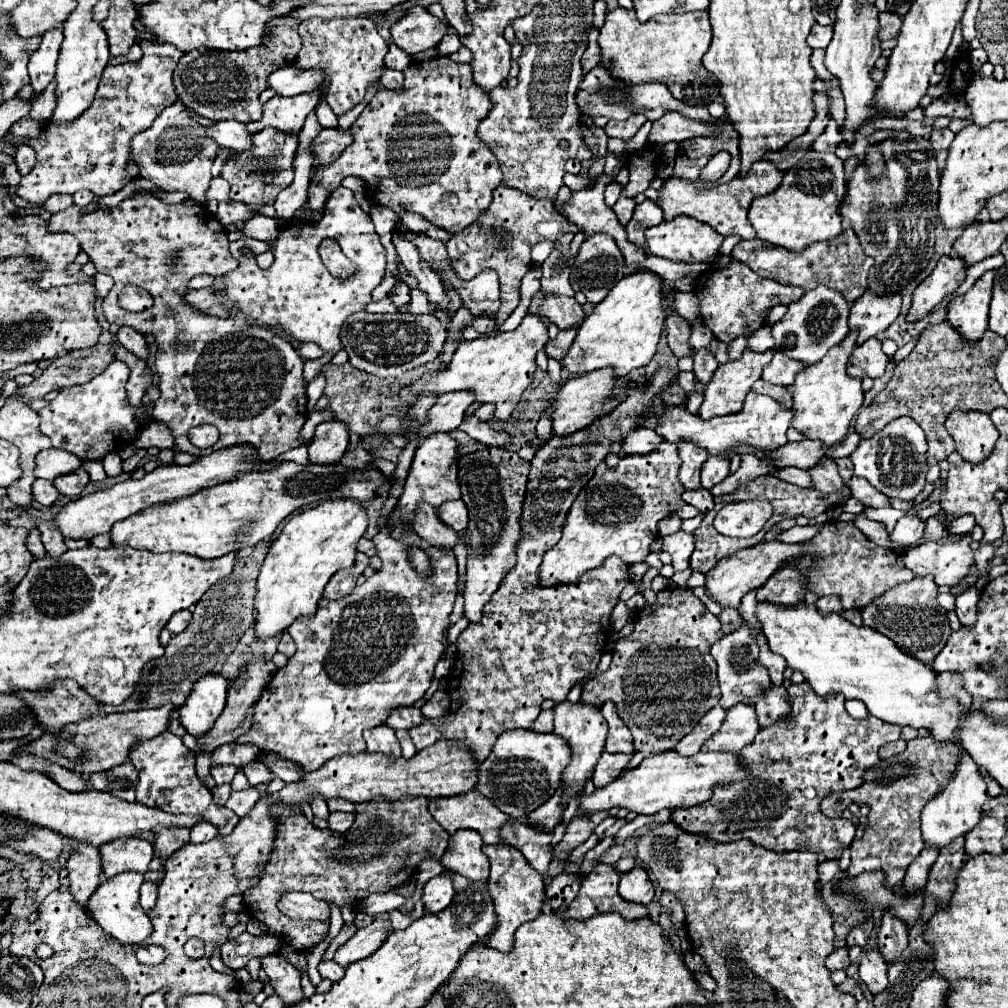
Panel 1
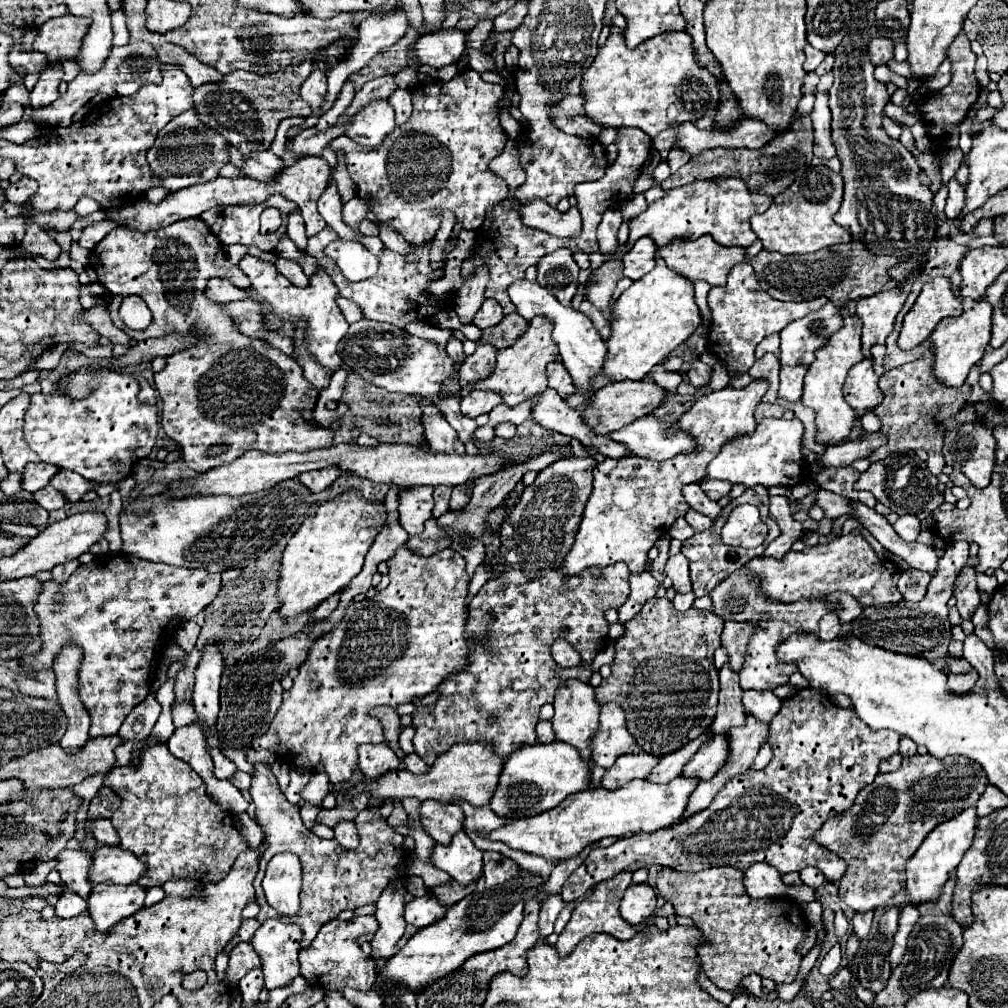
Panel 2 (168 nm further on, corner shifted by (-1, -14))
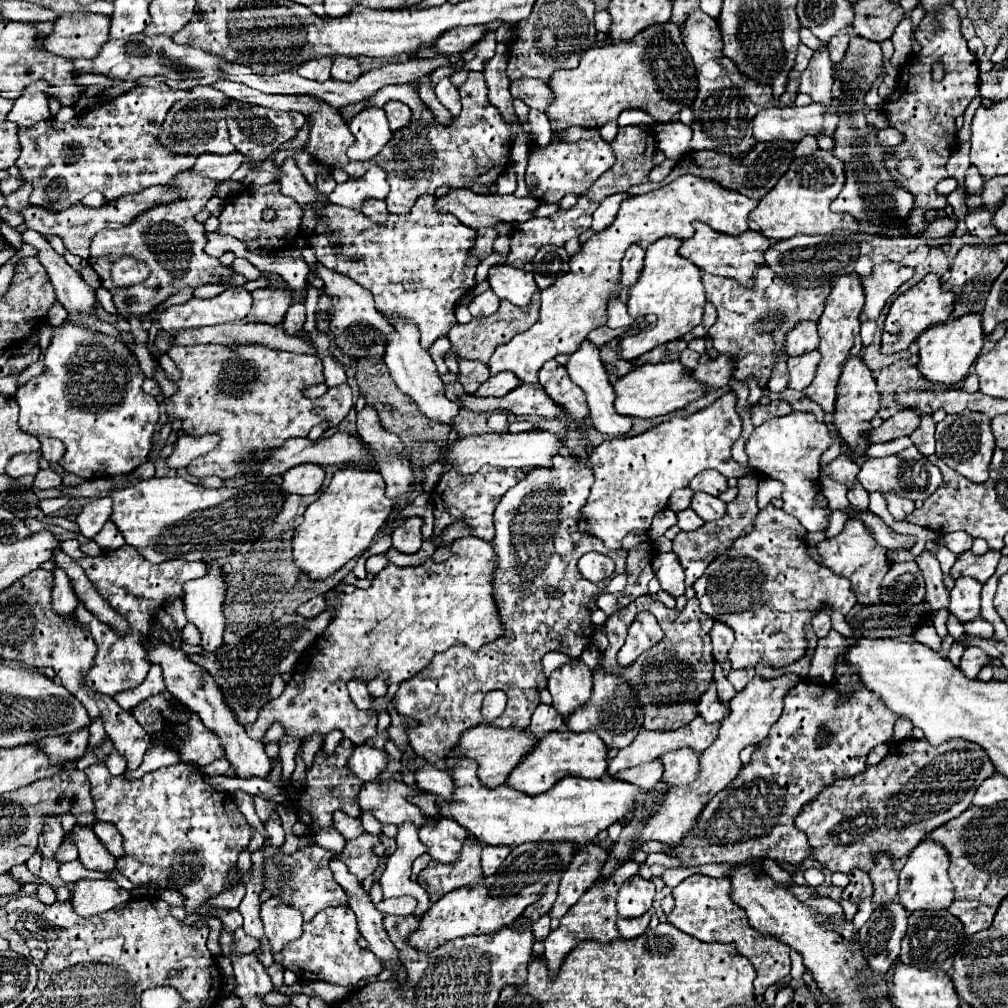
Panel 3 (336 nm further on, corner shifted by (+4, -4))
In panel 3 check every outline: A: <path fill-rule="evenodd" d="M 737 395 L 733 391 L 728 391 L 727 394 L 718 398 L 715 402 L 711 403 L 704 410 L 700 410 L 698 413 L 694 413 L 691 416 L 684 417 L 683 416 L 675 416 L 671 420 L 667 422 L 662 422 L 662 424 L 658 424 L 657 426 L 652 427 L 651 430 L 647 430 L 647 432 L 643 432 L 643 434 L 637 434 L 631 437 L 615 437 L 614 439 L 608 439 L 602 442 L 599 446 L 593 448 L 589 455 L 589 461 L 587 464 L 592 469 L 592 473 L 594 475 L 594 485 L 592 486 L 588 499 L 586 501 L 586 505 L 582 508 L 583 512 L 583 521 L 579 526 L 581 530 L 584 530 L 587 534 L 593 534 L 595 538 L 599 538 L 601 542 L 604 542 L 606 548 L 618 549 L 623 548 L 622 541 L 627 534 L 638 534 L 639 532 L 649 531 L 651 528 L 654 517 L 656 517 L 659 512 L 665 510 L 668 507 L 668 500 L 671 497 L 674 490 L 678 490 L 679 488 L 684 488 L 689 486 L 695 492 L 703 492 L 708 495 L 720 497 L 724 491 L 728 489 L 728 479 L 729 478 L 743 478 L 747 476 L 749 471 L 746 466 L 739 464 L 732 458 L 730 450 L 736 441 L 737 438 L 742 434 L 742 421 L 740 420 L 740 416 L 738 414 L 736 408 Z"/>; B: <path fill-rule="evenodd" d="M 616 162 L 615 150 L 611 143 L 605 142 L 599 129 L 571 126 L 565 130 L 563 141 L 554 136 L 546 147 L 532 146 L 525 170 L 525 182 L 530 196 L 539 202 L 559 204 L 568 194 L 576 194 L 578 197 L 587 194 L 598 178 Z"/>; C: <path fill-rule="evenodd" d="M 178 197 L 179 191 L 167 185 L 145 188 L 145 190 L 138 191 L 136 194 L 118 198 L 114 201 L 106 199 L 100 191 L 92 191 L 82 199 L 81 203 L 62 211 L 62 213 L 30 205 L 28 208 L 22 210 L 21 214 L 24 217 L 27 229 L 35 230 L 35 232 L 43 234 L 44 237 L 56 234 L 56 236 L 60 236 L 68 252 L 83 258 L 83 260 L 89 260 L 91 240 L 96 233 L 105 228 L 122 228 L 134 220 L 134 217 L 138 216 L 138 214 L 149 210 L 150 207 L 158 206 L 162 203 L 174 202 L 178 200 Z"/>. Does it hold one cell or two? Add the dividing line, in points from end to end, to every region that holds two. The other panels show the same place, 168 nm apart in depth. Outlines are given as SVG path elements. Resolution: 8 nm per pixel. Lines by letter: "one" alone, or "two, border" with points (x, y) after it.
A: two, border (728, 478), (717, 469), (708, 468), (699, 473), (689, 485)
B: one
C: two, border (109, 201), (96, 208), (81, 203)

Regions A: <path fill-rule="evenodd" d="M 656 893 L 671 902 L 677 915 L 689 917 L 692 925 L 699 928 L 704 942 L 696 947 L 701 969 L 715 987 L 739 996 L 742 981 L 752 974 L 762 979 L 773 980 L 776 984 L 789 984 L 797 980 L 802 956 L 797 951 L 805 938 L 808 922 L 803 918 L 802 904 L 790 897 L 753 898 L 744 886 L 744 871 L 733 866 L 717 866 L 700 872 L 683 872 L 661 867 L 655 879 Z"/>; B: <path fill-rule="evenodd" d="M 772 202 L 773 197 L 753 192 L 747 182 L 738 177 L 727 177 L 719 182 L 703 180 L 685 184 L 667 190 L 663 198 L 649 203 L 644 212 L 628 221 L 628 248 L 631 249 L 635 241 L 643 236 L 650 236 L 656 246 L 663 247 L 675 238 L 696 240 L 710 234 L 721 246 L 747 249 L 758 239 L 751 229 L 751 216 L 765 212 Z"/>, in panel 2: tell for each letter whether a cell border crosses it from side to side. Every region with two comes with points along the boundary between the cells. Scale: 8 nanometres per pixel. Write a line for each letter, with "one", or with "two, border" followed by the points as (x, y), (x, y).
A: one
B: one

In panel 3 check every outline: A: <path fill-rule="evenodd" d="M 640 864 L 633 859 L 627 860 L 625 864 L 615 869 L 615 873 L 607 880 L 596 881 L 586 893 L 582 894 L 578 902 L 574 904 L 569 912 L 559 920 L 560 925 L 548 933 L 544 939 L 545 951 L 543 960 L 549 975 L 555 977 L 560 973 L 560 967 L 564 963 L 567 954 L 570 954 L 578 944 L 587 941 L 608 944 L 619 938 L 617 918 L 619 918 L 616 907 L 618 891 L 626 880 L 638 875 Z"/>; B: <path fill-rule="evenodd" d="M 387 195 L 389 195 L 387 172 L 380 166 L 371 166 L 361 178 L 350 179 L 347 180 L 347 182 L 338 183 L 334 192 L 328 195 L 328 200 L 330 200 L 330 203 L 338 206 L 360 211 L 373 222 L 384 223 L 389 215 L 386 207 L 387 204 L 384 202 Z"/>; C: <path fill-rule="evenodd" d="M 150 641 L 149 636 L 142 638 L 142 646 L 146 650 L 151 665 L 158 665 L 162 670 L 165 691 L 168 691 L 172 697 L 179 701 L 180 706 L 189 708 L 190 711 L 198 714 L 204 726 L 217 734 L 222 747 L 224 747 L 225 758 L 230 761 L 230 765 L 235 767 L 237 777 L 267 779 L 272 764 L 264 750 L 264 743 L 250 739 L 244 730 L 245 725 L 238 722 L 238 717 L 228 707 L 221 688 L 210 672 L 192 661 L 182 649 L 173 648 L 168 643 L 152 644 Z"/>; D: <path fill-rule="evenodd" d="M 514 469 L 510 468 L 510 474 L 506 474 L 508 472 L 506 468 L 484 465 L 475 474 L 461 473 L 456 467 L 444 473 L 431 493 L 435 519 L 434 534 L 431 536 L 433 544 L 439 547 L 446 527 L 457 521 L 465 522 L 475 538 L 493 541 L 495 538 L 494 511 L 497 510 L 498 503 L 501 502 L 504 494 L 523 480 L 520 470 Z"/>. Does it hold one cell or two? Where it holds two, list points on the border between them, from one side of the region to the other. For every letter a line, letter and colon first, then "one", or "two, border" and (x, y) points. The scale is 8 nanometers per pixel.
A: one
B: two, border (383, 199), (367, 198), (362, 203), (360, 210)
C: one
D: one

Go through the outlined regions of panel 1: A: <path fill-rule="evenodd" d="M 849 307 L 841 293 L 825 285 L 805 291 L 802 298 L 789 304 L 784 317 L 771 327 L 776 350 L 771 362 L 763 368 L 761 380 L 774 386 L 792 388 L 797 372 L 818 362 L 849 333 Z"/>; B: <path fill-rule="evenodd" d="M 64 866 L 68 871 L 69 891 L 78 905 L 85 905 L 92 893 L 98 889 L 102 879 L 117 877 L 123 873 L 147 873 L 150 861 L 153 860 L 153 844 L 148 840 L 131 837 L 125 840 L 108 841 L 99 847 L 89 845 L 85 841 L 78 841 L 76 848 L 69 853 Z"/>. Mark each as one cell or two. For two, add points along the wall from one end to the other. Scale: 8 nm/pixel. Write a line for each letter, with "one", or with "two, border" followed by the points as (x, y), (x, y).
A: two, border (776, 350), (792, 358), (807, 364)
B: two, border (99, 847), (100, 874), (102, 878)

